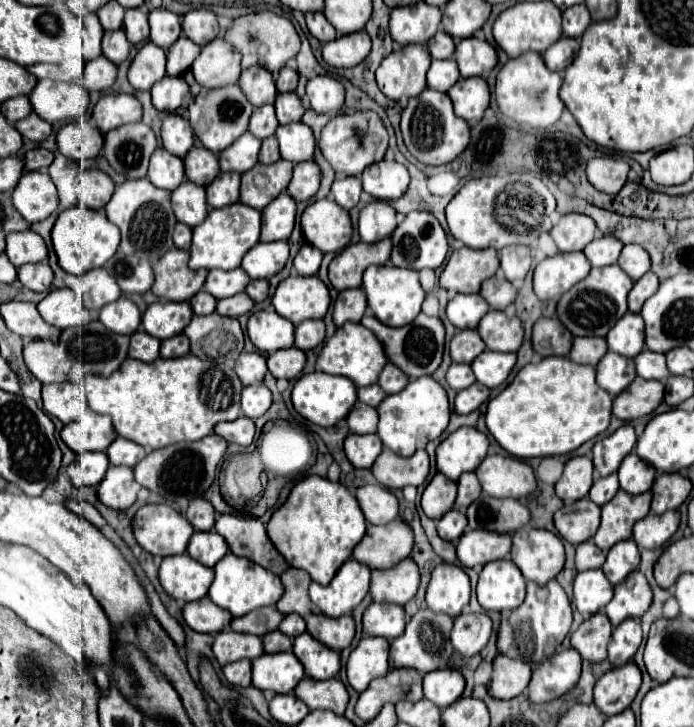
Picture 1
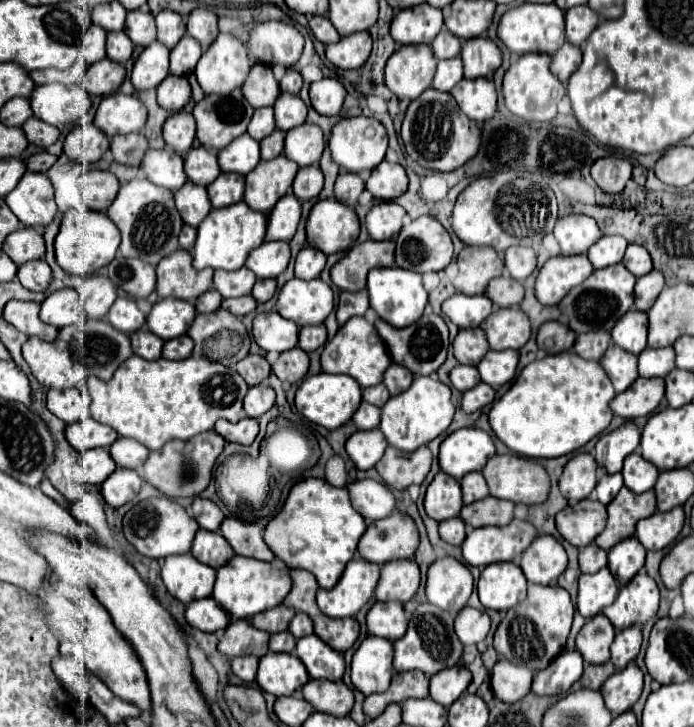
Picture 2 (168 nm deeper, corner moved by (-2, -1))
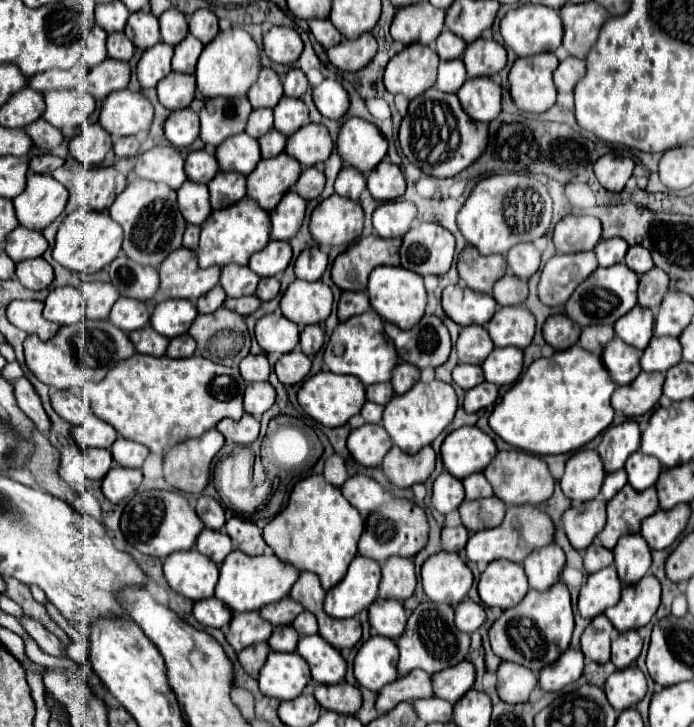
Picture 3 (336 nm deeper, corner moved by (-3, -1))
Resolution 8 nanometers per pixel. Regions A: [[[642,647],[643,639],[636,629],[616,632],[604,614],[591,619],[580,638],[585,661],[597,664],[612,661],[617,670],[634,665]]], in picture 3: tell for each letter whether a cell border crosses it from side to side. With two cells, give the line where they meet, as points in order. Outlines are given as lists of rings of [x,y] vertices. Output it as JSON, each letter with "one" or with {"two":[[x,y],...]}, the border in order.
{"A":{"two":[[615,631],[609,646],[610,660]]}}

